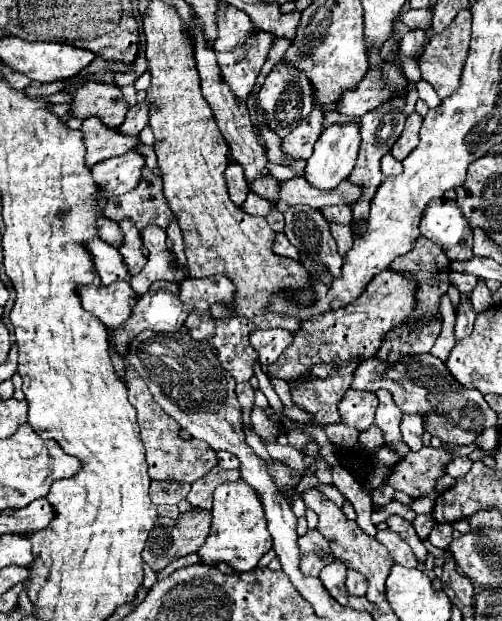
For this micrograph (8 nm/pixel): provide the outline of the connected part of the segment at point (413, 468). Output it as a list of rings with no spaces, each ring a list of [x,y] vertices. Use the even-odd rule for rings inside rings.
[[[446,445],[434,449],[434,447],[422,447],[420,451],[410,451],[404,459],[400,459],[394,467],[392,467],[392,475],[386,479],[386,483],[390,487],[394,487],[396,491],[404,491],[406,495],[410,495],[412,499],[424,497],[430,491],[436,489],[436,481],[446,475],[446,463],[452,461],[454,457],[462,457],[462,455],[470,455],[474,449],[478,449],[478,445],[468,445],[468,447],[452,447],[448,449]]]

